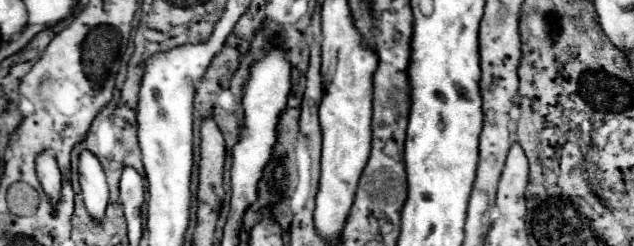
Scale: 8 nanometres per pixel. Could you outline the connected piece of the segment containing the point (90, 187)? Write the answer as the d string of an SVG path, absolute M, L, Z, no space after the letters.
M90 151L80 155L80 189L92 221L102 223L108 207L108 185L100 161Z

